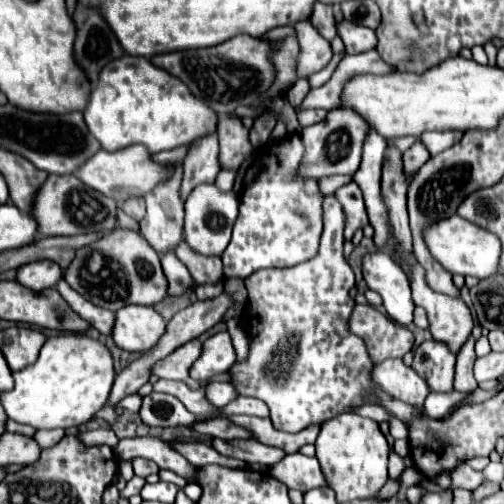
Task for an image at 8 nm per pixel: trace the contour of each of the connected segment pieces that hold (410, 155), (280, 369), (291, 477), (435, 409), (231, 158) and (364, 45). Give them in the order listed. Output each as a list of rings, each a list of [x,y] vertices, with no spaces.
[[[417,140],[405,154],[403,154],[403,164],[405,164],[405,176],[413,176],[417,172],[417,168],[421,168],[425,164],[425,160],[429,160],[429,152],[427,148]]]
[[[335,194],[323,200],[323,236],[315,258],[297,264],[293,268],[269,268],[255,272],[245,280],[249,292],[249,306],[241,318],[241,326],[249,334],[249,358],[247,362],[235,362],[231,368],[233,386],[239,396],[253,396],[263,400],[271,414],[271,422],[277,430],[301,432],[311,424],[321,424],[337,412],[349,412],[353,406],[363,404],[363,394],[373,390],[369,372],[373,362],[369,360],[365,342],[349,332],[347,320],[355,306],[349,292],[355,286],[355,274],[343,258],[343,228],[345,210]]]
[[[299,452],[287,454],[285,460],[271,466],[269,472],[277,480],[281,480],[287,488],[297,488],[301,492],[327,486],[327,480],[325,480],[325,474],[319,466],[319,460],[303,456]]]
[[[431,392],[425,400],[425,414],[429,414],[429,418],[441,418],[445,416],[455,404],[463,402],[465,398],[469,398],[473,392]]]
[[[221,118],[217,132],[221,136],[221,166],[223,168],[239,168],[245,158],[253,152],[249,142],[249,130],[231,118]]]
[[[351,20],[337,22],[337,32],[339,32],[341,40],[345,42],[347,54],[359,54],[359,52],[373,50],[377,44],[377,36],[373,30],[361,26],[361,24],[353,24]]]

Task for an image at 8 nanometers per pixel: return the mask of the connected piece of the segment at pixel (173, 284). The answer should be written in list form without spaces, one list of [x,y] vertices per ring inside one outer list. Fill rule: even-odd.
[[[173,252],[163,254],[161,264],[163,264],[163,272],[169,280],[169,296],[181,296],[181,292],[189,284],[193,284],[193,278],[191,278],[189,270],[185,268],[185,264]]]

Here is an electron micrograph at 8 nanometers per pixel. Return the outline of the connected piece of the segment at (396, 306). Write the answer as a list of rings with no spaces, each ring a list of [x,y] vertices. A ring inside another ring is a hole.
[[[385,252],[367,254],[363,258],[363,278],[367,286],[383,298],[387,314],[401,326],[413,324],[415,302],[411,298],[409,278],[403,268]]]

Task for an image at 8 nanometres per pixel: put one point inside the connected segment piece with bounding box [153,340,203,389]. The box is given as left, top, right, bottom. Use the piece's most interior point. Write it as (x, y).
(176, 366)

